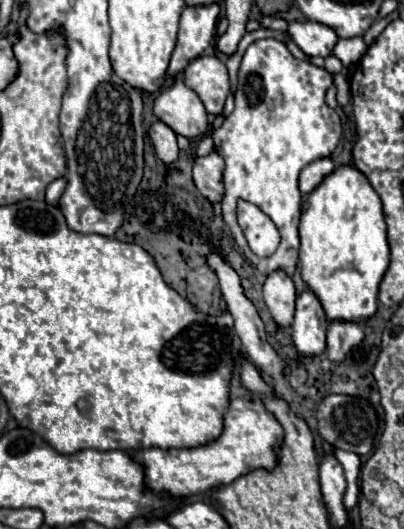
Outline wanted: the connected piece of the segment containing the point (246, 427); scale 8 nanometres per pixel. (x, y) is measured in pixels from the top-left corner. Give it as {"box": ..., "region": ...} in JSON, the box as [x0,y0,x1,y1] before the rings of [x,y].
{"box":[134,397,284,497],"region":[[[240,397],[230,401],[224,415],[224,431],[214,443],[196,449],[138,449],[134,451],[134,459],[144,467],[146,487],[158,493],[168,491],[174,497],[188,497],[216,485],[228,485],[254,469],[272,471],[278,465],[282,443],[284,429],[264,403],[260,399]]]}

